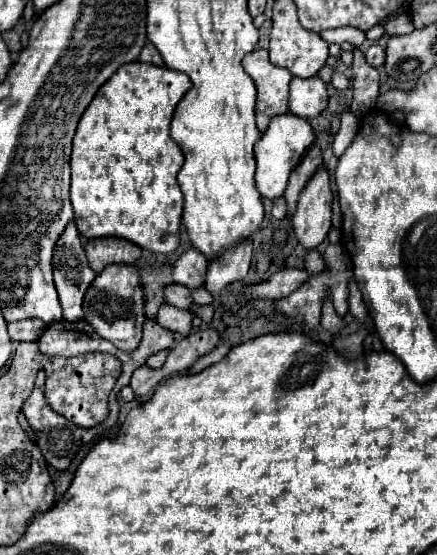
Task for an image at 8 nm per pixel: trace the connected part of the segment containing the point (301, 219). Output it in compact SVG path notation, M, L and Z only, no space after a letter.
M321 167L307 187L301 191L295 215L293 231L305 249L317 247L331 229L331 187L327 169Z

